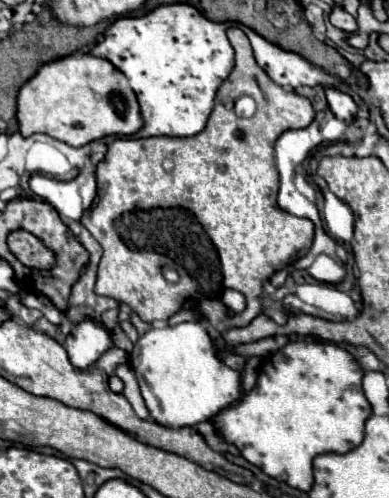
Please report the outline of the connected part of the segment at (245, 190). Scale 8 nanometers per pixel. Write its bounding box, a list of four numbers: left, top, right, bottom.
[82,27,314,333]

